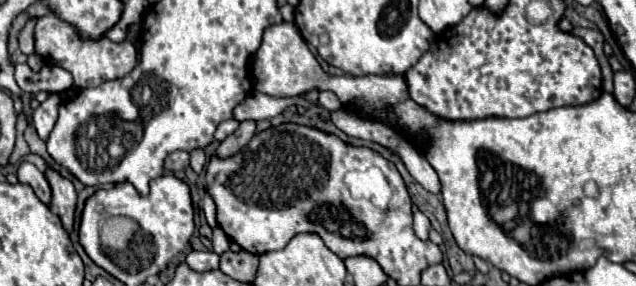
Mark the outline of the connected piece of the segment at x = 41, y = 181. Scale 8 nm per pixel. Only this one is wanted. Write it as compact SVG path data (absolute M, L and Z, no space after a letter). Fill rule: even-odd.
M24 162L24 164L18 168L18 180L20 180L22 184L32 186L32 190L36 192L36 196L38 196L46 206L50 206L50 198L52 198L50 184L48 184L46 176L44 176L34 164Z

